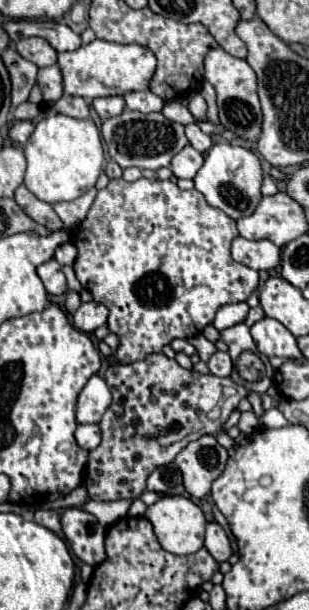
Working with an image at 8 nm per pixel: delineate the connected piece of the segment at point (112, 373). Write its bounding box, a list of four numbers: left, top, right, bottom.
[84,353,248,501]

